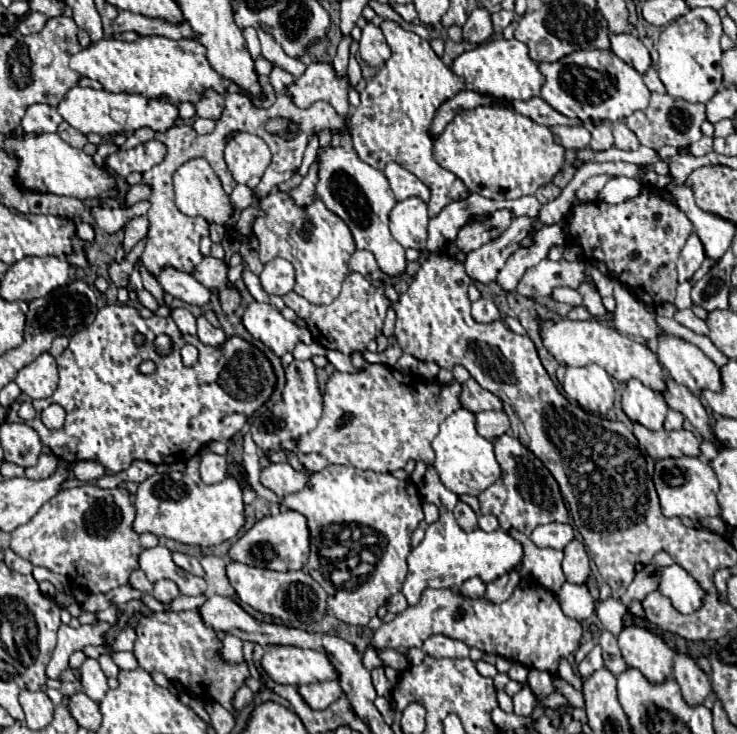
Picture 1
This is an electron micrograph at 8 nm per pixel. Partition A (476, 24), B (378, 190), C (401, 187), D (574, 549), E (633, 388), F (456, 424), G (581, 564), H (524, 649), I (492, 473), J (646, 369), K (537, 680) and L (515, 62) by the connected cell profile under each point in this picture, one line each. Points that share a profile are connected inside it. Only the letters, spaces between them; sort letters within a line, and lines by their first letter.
A
B
C
D G
E
F I
H
J
K
L

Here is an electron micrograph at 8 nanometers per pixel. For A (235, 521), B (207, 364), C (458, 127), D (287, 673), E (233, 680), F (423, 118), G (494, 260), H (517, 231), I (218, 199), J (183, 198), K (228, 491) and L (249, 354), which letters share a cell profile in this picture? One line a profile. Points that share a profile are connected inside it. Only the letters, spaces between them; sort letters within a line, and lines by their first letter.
A K
B L
C
D
E
F
G H
I J

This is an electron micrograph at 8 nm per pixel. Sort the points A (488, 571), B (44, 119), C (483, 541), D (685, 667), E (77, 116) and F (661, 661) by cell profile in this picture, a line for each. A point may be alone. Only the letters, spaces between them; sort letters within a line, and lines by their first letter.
A C
B
D
E
F

